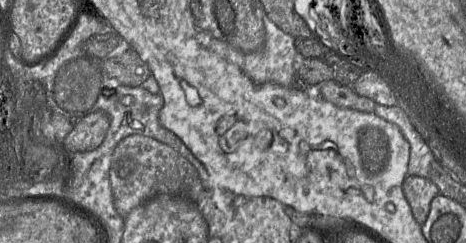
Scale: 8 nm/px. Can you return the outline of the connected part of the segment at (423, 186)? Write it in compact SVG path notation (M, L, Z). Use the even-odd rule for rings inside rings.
M407 175L402 183L402 189L414 219L418 224L424 224L431 201L439 194L437 186L428 178Z

